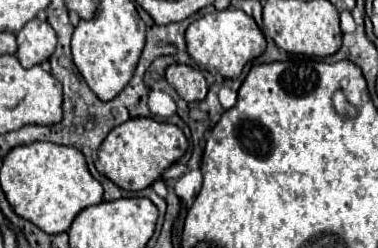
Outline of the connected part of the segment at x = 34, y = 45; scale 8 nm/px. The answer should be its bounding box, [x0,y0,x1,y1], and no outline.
[17,19,57,67]

